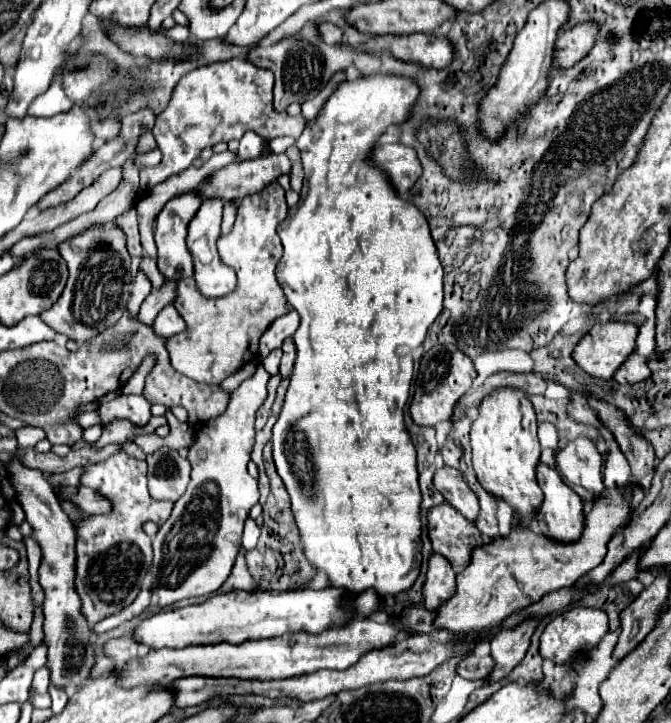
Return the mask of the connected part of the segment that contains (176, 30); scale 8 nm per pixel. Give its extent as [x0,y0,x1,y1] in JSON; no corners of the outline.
[159,25,190,44]

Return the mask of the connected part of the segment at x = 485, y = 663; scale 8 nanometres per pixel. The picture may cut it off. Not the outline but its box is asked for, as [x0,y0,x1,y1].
[456,654,494,680]

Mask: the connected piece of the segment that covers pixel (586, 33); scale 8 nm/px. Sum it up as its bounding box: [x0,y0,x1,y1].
[554,20,600,70]

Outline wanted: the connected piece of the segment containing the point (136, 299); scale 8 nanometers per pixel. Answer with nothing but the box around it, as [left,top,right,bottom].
[128,272,152,314]

